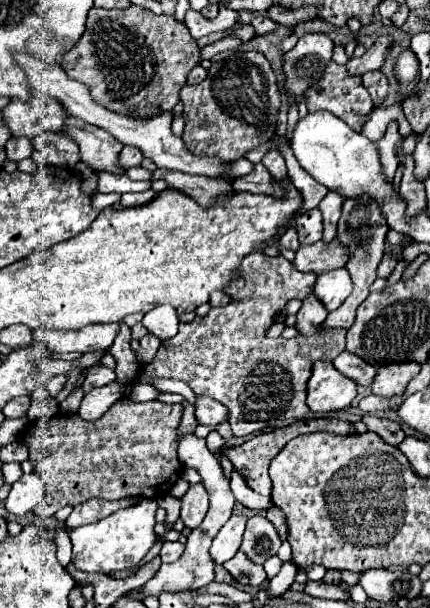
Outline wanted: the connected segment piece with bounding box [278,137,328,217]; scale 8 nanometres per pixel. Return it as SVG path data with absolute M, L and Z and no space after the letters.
M278 137L278 149L282 151L282 155L286 159L286 167L288 167L288 175L292 179L292 185L300 191L302 201L304 201L300 213L296 213L296 217L298 217L308 209L318 207L318 203L326 197L328 189L324 189L324 185L316 183L308 173L304 173L304 169L300 169L300 163L296 161L294 153L290 151L290 145L286 145L286 137Z

